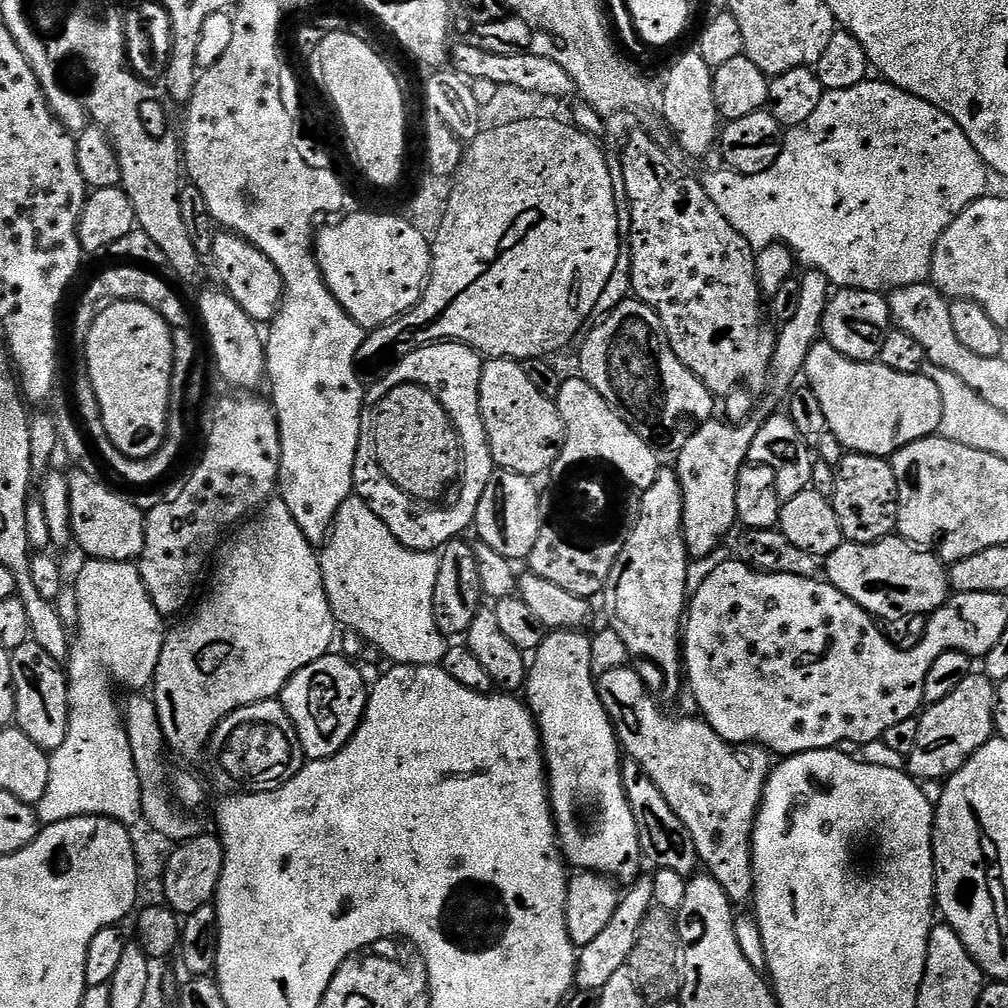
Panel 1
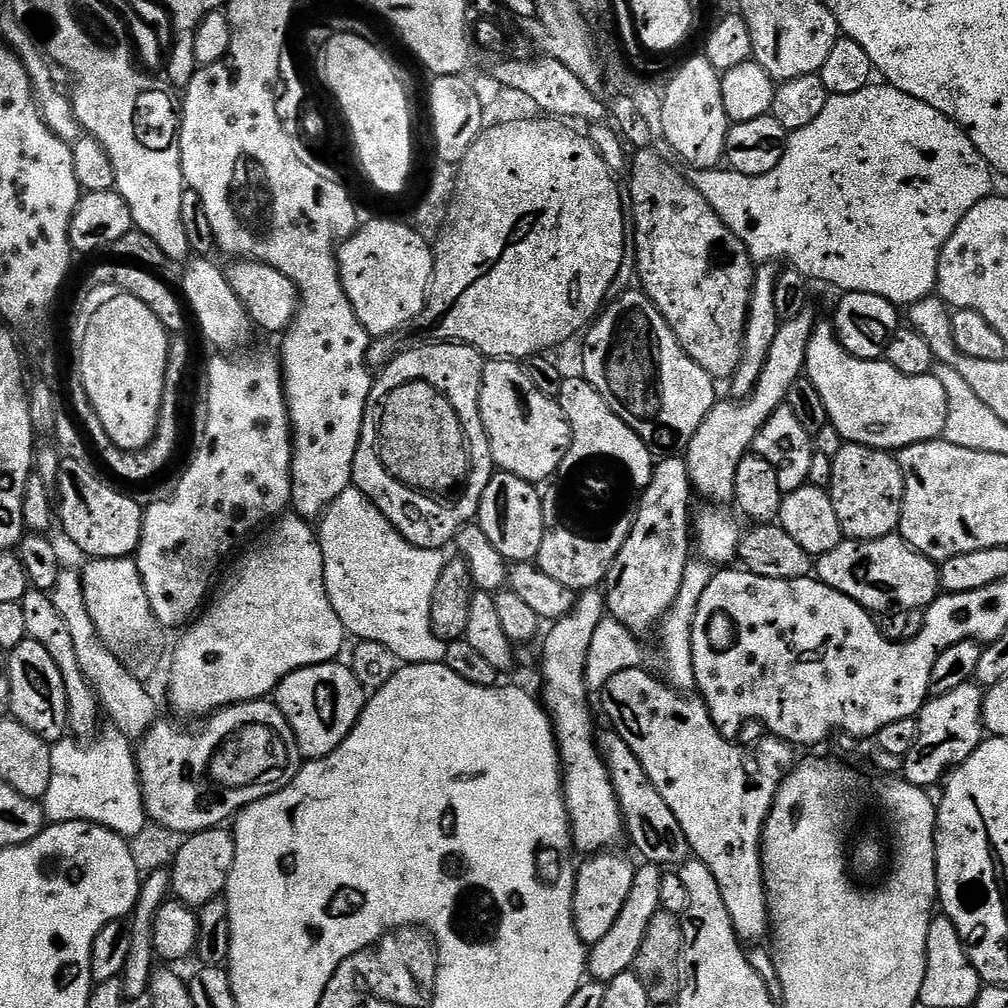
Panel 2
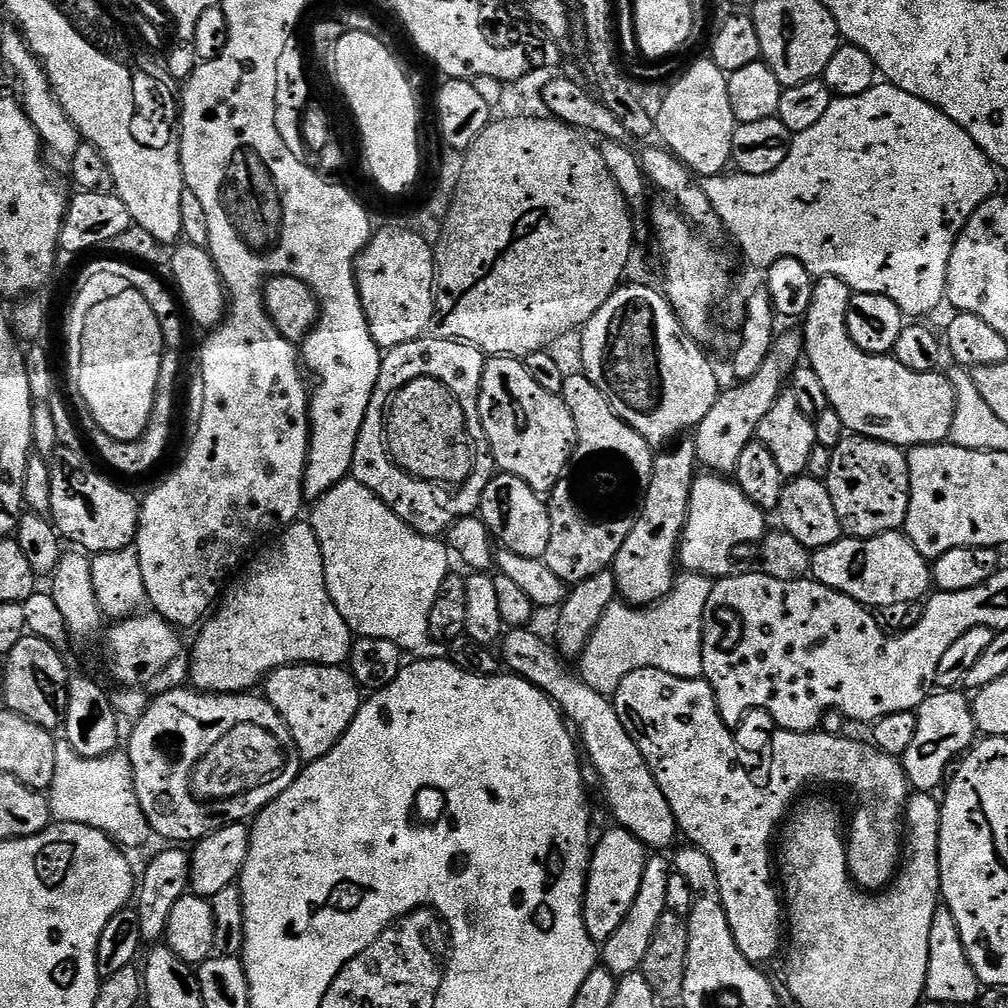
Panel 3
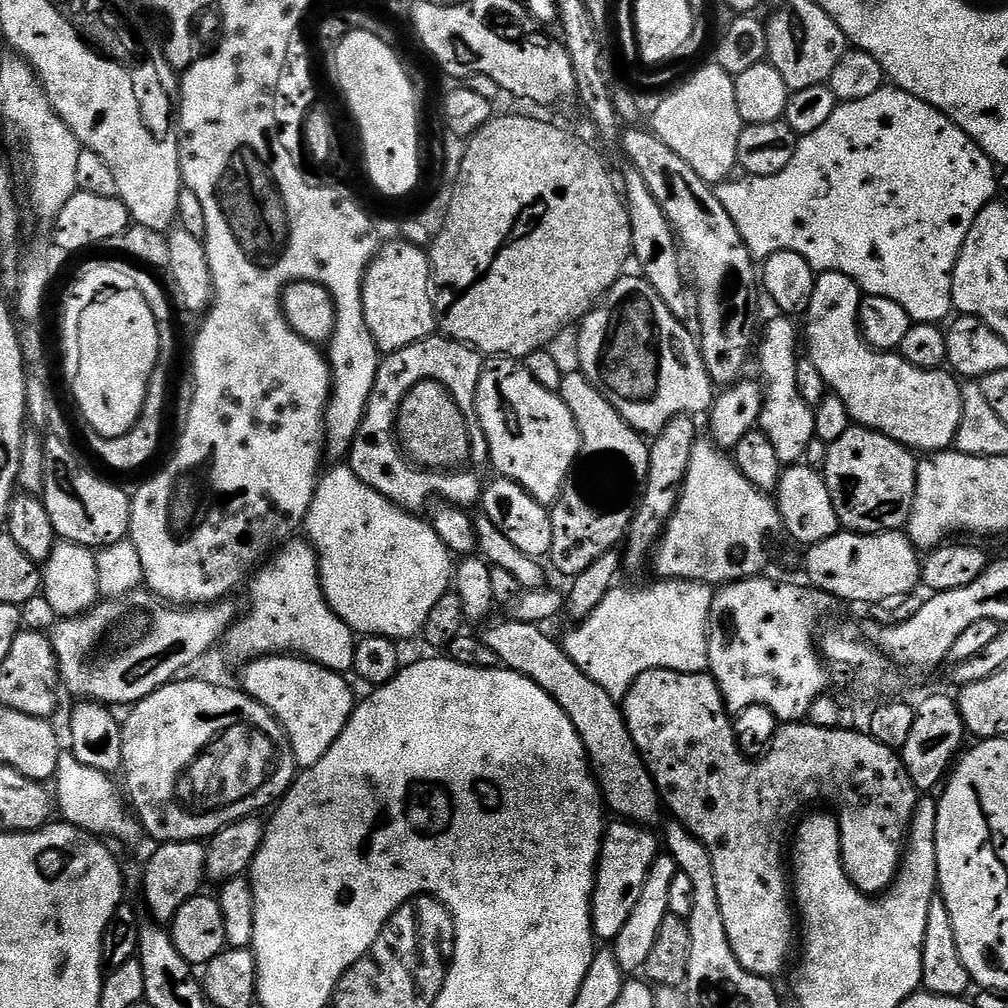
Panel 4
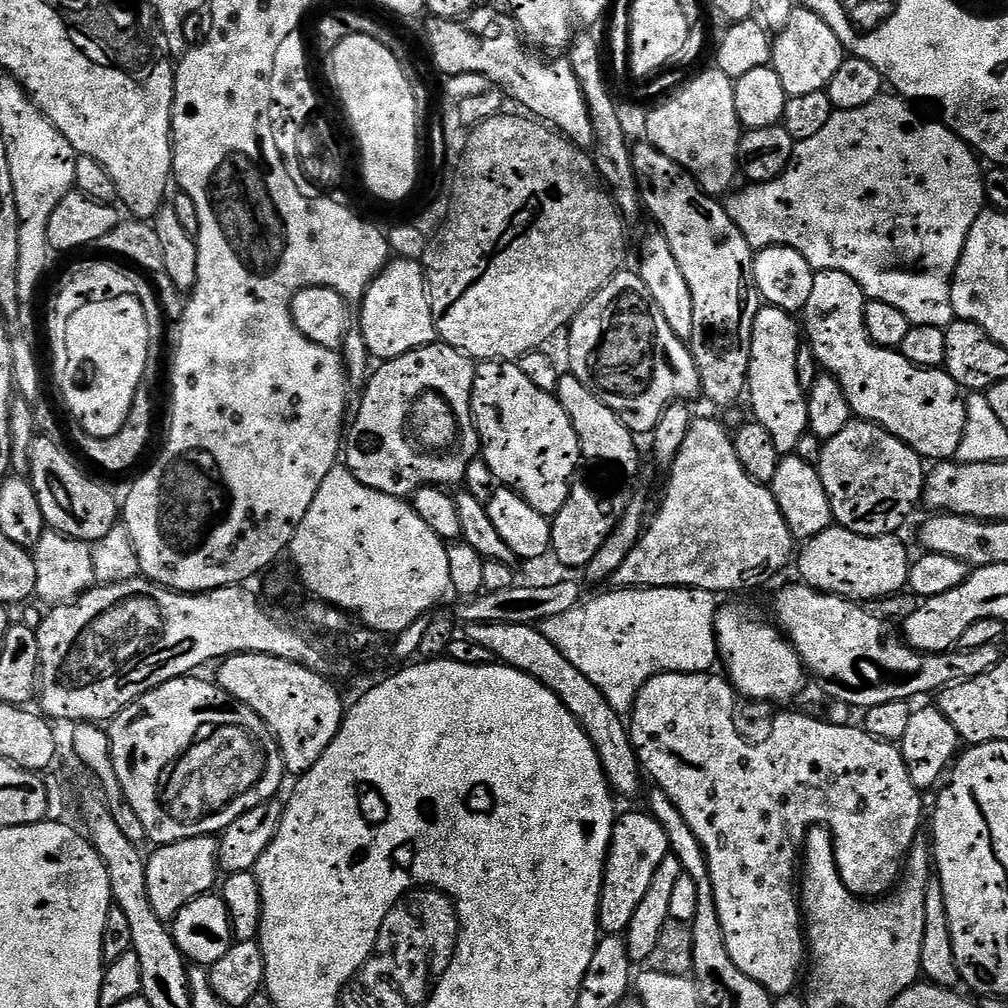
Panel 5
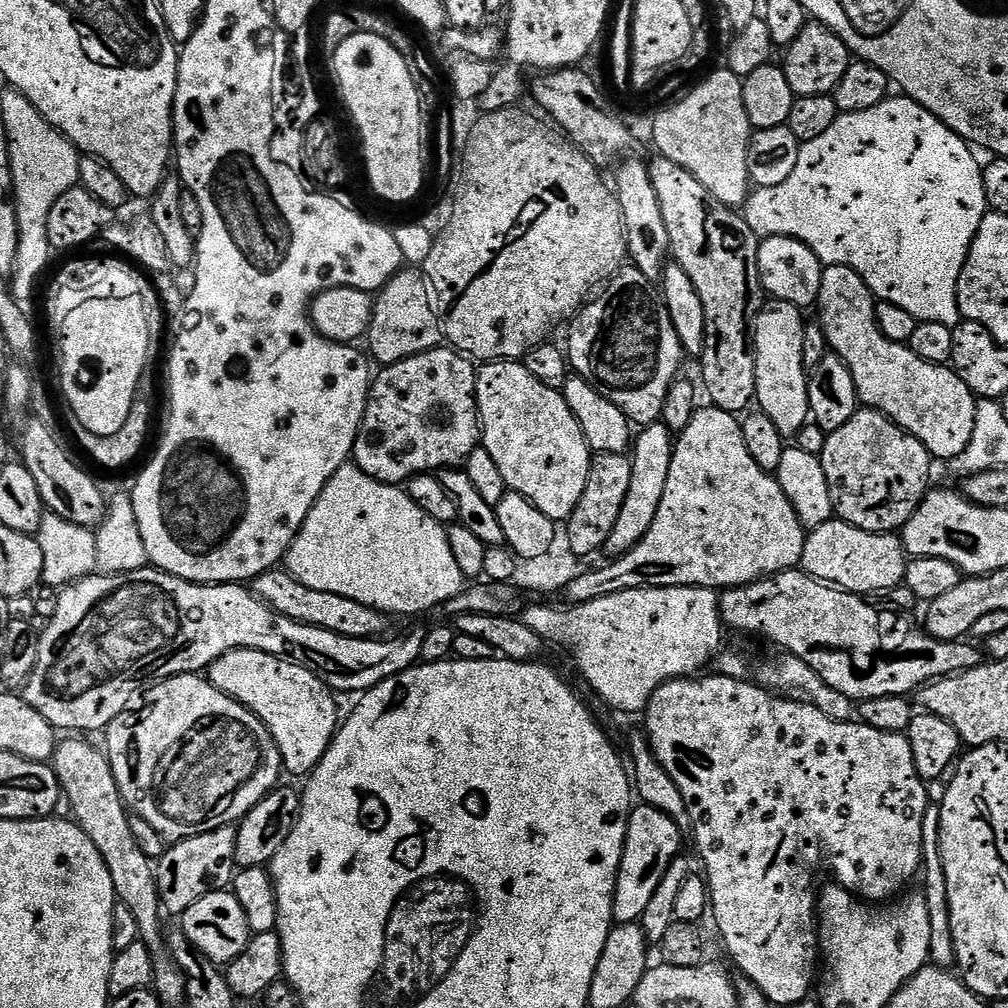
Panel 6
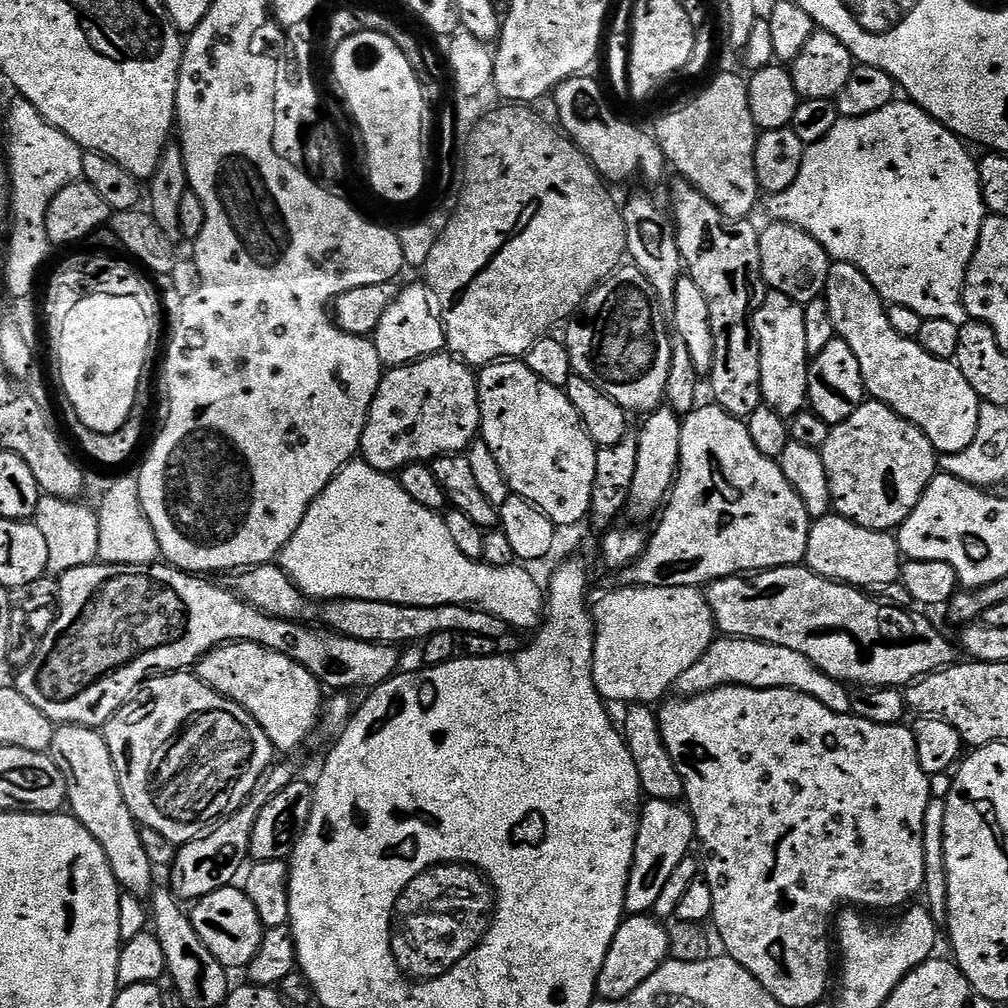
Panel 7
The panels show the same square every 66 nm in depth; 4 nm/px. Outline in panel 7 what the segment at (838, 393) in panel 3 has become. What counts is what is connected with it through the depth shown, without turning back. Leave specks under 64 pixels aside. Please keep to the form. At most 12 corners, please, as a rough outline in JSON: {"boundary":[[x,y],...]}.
{"boundary":[[858,266],[823,297],[865,393],[937,453],[966,450],[982,401],[953,361],[890,326]]}

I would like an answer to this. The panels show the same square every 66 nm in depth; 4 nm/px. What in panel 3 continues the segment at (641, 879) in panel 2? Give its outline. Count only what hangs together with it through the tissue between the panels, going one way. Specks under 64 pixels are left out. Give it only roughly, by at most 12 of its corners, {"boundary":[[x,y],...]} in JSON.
{"boundary":[[649,855],[622,926],[603,941],[617,978],[643,969],[668,911],[670,864]]}

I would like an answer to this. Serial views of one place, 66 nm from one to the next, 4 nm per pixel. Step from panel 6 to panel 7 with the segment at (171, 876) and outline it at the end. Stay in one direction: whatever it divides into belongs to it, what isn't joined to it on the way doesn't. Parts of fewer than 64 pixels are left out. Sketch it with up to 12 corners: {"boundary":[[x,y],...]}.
{"boundary":[[273,763],[250,798],[175,849],[171,891],[195,902],[237,883],[258,814],[294,779]]}

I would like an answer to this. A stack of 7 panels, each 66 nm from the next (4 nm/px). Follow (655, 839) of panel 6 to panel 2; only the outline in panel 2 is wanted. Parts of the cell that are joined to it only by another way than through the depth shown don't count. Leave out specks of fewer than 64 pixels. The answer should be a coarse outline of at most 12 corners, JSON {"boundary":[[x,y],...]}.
{"boundary":[[620,850],[576,870],[574,926],[586,946],[618,922],[637,865]]}

